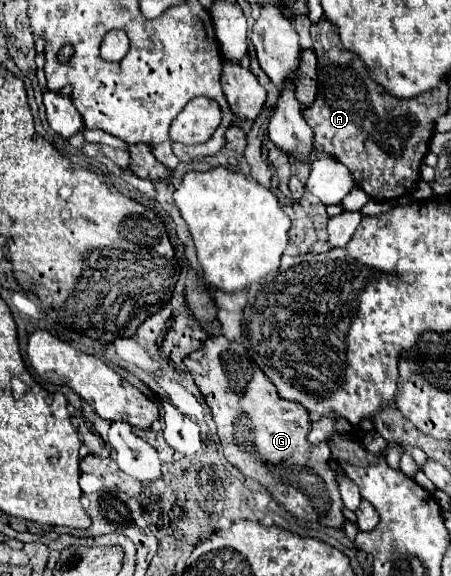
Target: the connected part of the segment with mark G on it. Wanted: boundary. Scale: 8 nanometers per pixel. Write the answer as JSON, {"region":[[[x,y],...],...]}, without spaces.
{"region":[[[223,335],[221,343],[203,343],[203,347],[189,353],[183,363],[211,409],[227,461],[243,475],[257,479],[299,519],[313,521],[313,517],[317,517],[323,525],[343,527],[343,501],[335,475],[327,465],[331,449],[327,443],[307,443],[311,419],[305,407],[281,399],[269,377],[249,359],[245,347]]]}

